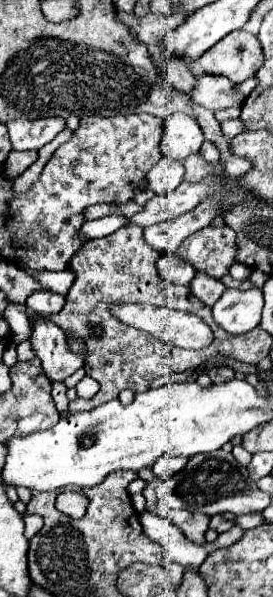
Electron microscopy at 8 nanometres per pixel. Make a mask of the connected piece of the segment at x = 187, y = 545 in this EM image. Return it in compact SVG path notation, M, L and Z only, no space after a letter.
M150 511L140 513L140 523L142 523L142 527L144 527L144 533L146 533L152 541L160 543L160 545L164 547L166 555L168 555L172 561L180 563L182 567L192 567L192 565L194 565L196 569L202 565L202 561L204 561L212 551L222 549L222 547L230 547L230 545L232 545L236 539L240 539L242 533L244 533L238 525L234 525L230 531L220 533L214 543L198 545L198 543L186 539L184 533L182 533L176 525L172 525L168 519L164 519L164 517L156 515L156 513L150 513Z

